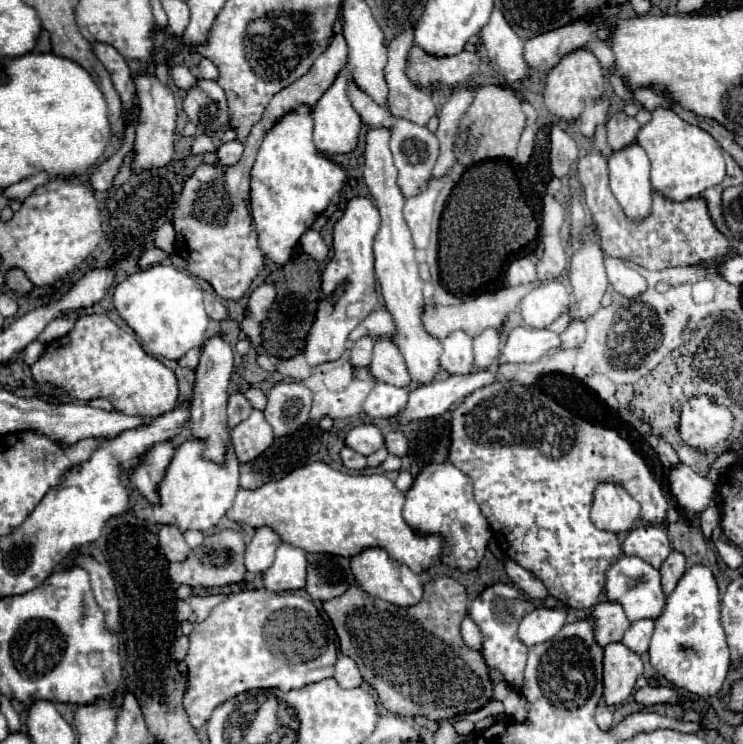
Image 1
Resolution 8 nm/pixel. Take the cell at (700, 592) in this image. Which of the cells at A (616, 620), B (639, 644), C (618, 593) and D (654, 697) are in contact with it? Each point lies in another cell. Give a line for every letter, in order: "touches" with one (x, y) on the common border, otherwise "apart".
A: apart
B: touches (650, 638)
C: touches (662, 608)
D: touches (676, 688)

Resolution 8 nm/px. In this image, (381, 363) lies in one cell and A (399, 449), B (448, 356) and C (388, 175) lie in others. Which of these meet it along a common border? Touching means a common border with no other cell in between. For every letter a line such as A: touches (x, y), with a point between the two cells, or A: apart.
A: apart
B: apart
C: touches (404, 361)

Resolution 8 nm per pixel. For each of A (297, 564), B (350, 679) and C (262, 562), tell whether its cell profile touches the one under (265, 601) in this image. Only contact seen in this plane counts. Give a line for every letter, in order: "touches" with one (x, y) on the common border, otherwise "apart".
A: touches (267, 588)
B: touches (334, 665)
C: apart

